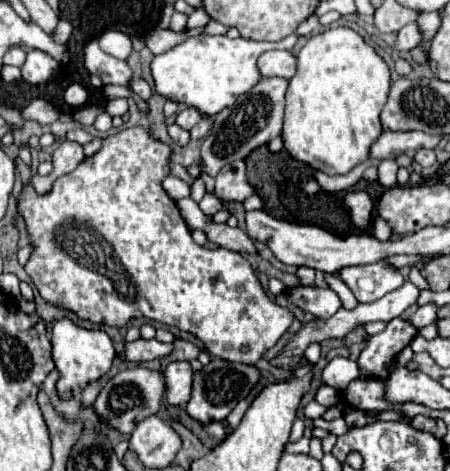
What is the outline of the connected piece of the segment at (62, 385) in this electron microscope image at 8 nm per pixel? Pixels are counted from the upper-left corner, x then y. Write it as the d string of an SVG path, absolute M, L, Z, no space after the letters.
M59 320L51 326L51 344L53 344L53 362L59 370L57 394L61 400L73 398L75 390L83 390L91 382L97 382L105 376L115 360L115 348L111 338L101 330L85 330L75 326L71 320Z

